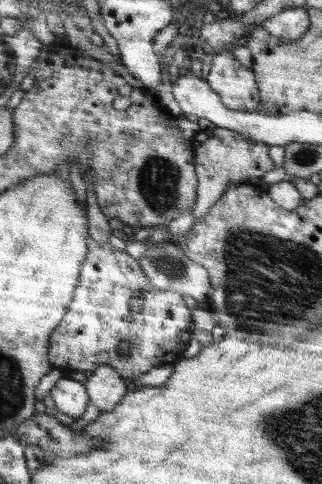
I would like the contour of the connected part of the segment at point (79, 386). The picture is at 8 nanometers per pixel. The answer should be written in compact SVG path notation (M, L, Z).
M69 374L62 376L49 394L55 402L56 409L58 408L60 412L76 418L76 420L82 418L82 414L90 402L85 383L74 380Z

